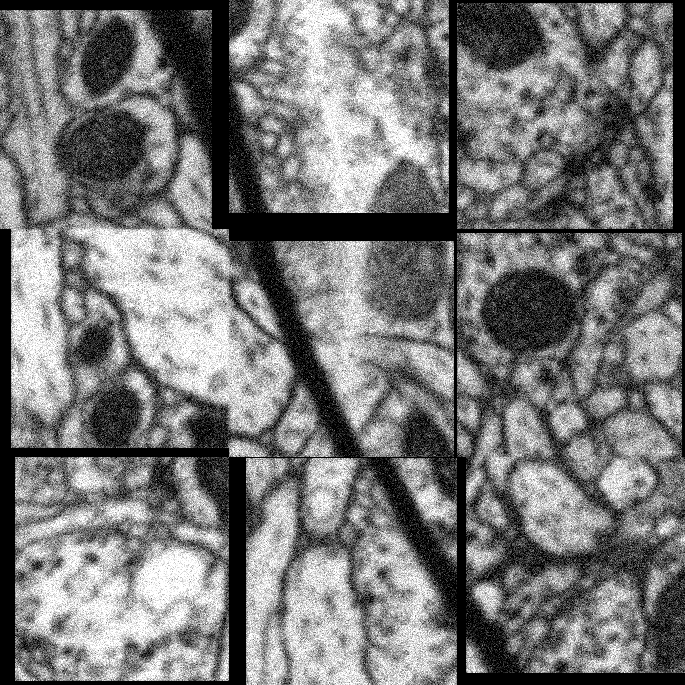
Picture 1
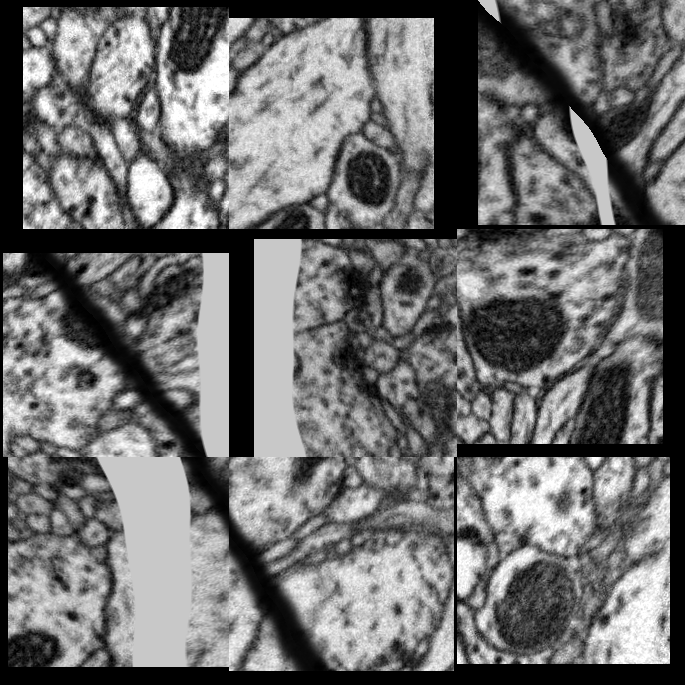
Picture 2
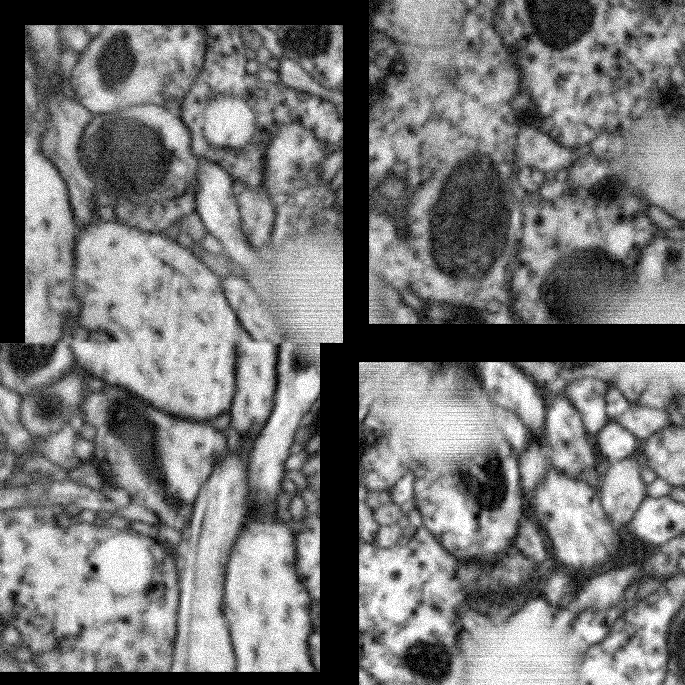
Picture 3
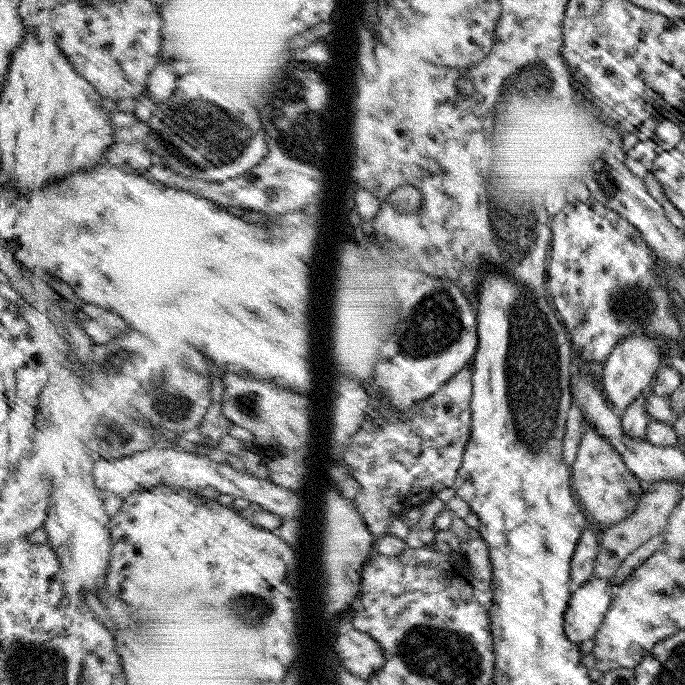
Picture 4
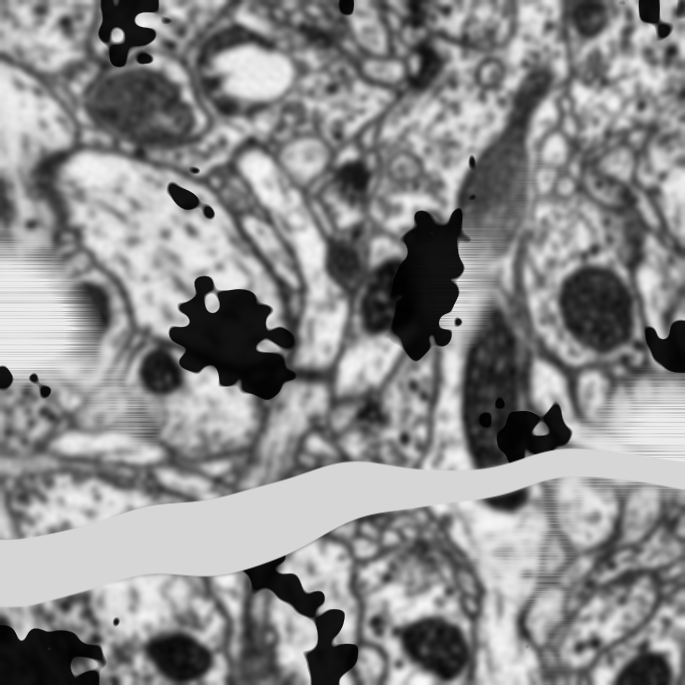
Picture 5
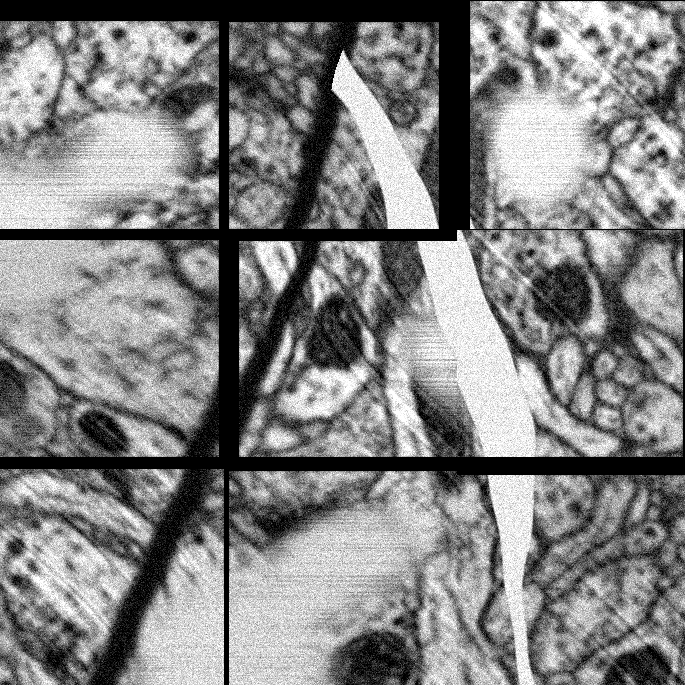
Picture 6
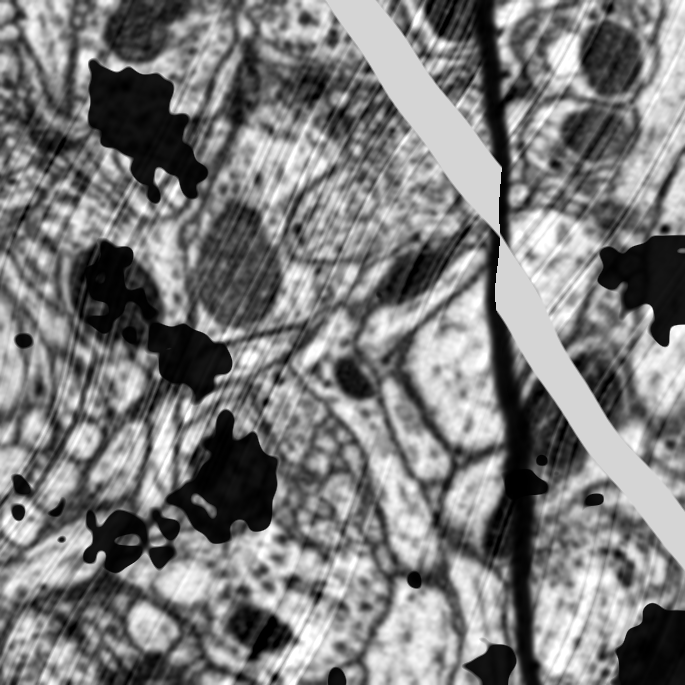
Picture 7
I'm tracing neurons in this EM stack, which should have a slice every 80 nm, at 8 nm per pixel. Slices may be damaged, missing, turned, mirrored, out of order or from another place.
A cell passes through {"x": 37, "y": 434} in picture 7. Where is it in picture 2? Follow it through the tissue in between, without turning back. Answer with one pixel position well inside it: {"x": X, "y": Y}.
{"x": 467, "y": 429}

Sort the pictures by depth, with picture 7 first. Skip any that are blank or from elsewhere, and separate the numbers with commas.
7, 1, 3, 2, 5, 6, 4

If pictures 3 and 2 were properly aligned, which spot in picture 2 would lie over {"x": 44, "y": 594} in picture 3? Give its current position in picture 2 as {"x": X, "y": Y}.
{"x": 376, "y": 632}

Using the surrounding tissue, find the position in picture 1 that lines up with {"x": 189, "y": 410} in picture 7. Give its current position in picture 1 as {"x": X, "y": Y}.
{"x": 462, "y": 405}

